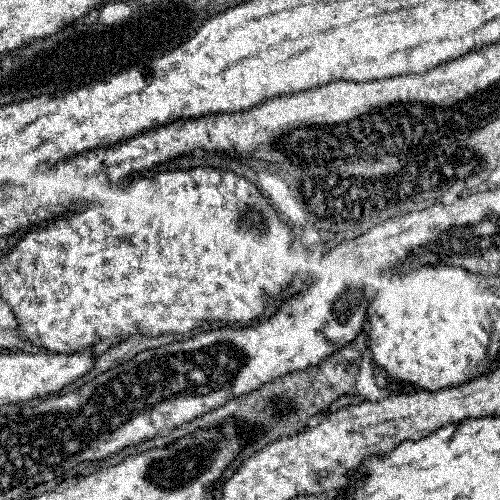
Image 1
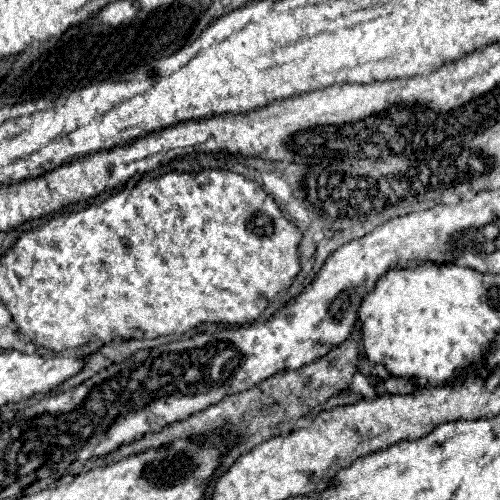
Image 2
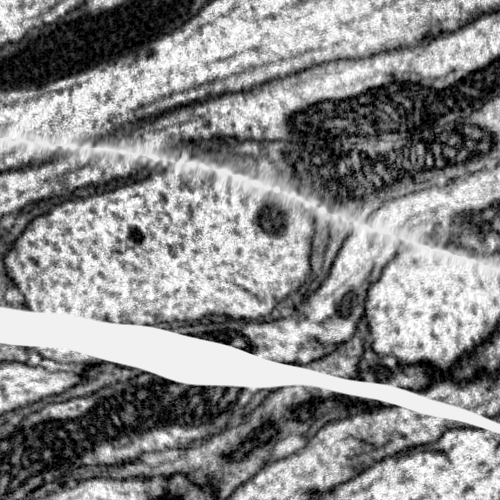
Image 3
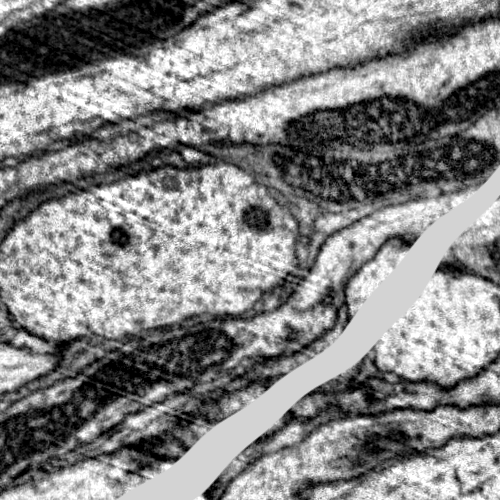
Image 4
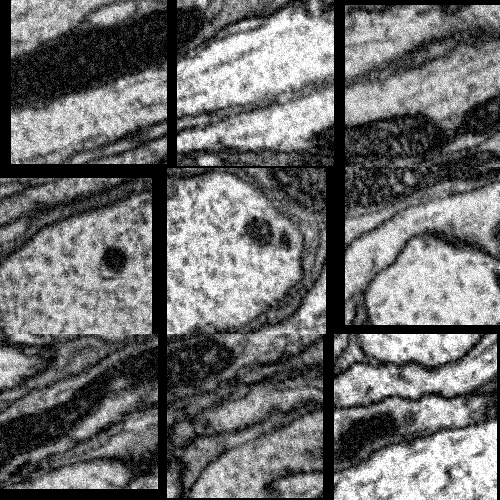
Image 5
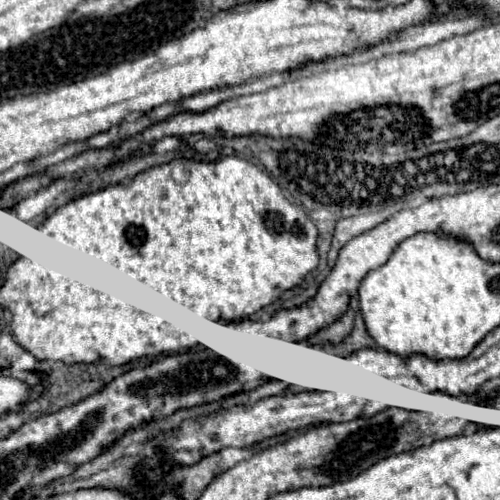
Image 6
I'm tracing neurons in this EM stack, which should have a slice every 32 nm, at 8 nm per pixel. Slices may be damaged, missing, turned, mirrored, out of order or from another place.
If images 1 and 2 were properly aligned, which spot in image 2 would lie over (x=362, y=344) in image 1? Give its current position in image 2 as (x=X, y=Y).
(x=357, y=343)

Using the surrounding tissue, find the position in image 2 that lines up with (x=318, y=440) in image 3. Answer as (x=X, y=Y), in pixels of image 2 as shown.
(x=313, y=426)

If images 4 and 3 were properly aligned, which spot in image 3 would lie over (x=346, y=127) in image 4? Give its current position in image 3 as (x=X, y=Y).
(x=354, y=117)

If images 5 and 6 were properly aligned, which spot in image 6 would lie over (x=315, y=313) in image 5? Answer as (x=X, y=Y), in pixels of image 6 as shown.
(x=329, y=296)

